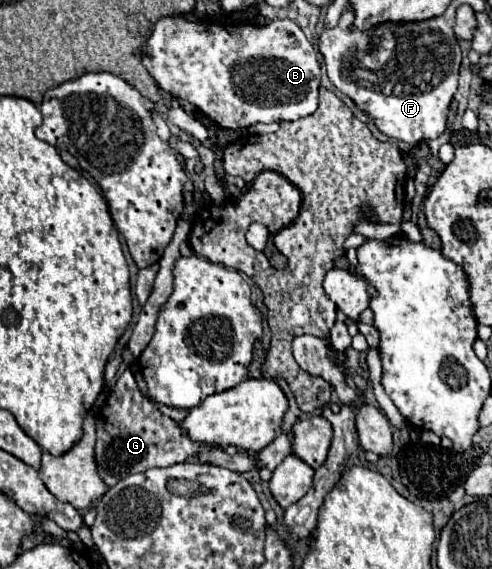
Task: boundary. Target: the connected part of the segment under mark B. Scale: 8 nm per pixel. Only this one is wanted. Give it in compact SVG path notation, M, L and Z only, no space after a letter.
M163 17L155 23L155 31L143 47L143 65L163 91L199 107L225 129L243 129L255 123L295 121L317 109L317 95L321 87L317 51L291 19L275 19L263 27L221 27L193 23L185 17Z

